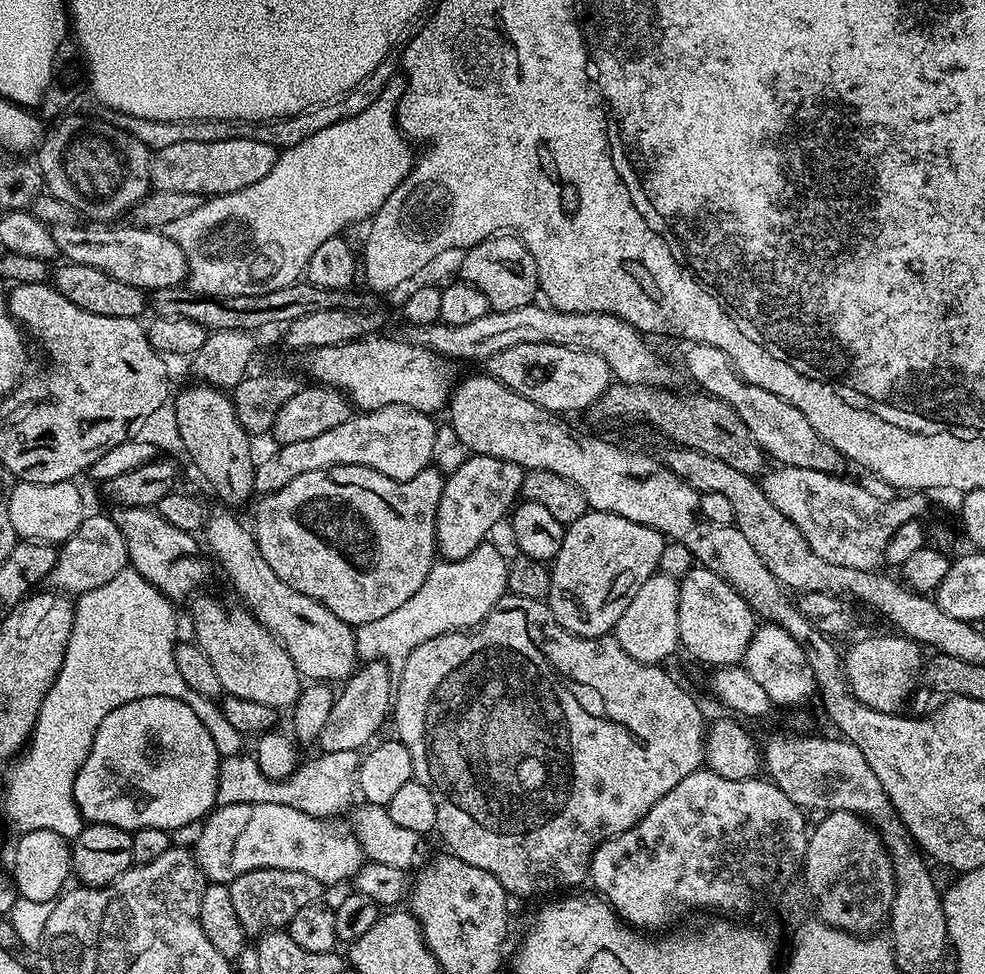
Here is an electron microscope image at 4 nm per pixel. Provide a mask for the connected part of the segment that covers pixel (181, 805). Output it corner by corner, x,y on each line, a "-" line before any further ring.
138,698
134,702
126,702
126,706
118,706
118,710
110,710
106,718
102,718
102,726
98,726
98,734
94,734
94,742
90,746
90,754
86,762
78,770
74,778
74,790
72,797
78,806
81,817
89,824
109,824
124,828
128,832
137,832
139,828
161,828
171,833
175,828
187,829
189,824
203,821
208,813
217,807
216,791
219,786
220,756
215,749
210,732
203,726
201,719
186,706
186,702
178,702
178,698

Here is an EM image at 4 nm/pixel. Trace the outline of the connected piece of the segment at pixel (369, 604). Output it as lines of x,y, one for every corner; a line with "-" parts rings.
339,464
333,468
310,470
306,474
298,474
298,478
286,482
286,486
282,486
282,490
274,490
259,497
260,505
256,508
256,524
254,523
254,535
258,542
258,550
262,550
262,558
266,558
270,570
274,570
274,574
278,574
278,578
282,578
282,582
286,582
286,586
314,598
319,604
329,608
342,622
353,626
359,626
366,622
378,622
378,618
383,618
393,610
398,610
398,606
402,606
402,602
406,602
406,598
415,594
418,586
422,586
422,582
426,582
426,574
430,574
438,556
436,511
438,502
442,498
444,482
445,477
432,466
422,469
409,480
386,478
386,474
378,474
378,470
357,464

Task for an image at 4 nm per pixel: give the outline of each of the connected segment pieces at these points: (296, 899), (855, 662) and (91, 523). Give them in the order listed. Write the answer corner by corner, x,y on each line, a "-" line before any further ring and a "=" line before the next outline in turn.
250,870
228,885
230,902
234,902
234,914
238,914
238,922
249,937
259,938
265,932
287,929
290,918
298,914
298,910
307,904
315,904
321,899
322,885
310,874
302,874
298,870
=
868,636
860,640
849,652
842,656
844,675
848,677
848,689
852,692
852,699
862,702
867,708
879,712
896,714
908,700
912,687
922,676
922,669
926,664
926,656
922,653
921,645
907,636
=
88,514
74,535
59,545
54,570
46,580
55,591
75,598
84,592
98,590
98,586
110,582
114,574
127,567
129,563
126,538
122,538
122,530
117,526
115,519
111,515

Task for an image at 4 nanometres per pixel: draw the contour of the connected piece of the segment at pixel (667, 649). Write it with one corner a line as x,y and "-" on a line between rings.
653,574
646,582
642,582
642,590
634,594
630,606
626,606
626,614
618,618
614,629
614,638
634,658
643,664
665,663
664,659
680,648
678,634
678,590
680,585
674,577

